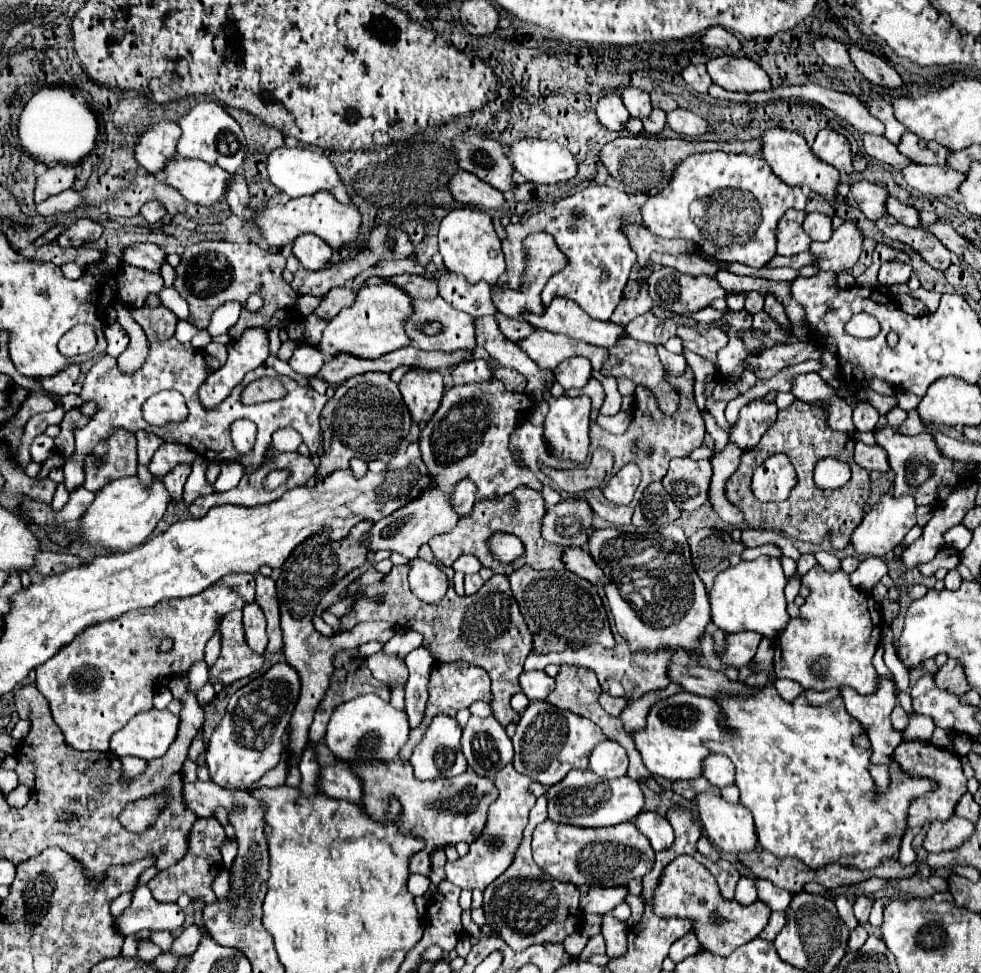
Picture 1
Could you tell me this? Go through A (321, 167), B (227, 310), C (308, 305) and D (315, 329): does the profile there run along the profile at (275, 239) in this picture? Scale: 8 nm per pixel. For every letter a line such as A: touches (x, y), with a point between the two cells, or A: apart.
A: touches (327, 190)
B: apart
C: apart
D: apart

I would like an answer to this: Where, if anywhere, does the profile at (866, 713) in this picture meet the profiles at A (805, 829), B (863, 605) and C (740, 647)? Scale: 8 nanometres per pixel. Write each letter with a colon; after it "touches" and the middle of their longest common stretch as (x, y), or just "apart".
A: touches (871, 749)
B: touches (862, 693)
C: apart

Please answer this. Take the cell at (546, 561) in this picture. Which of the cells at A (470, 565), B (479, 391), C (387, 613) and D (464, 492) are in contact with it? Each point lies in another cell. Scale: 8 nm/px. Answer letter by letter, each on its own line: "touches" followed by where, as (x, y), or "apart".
A: touches (469, 554)
B: touches (509, 492)
C: touches (436, 558)
D: touches (470, 512)

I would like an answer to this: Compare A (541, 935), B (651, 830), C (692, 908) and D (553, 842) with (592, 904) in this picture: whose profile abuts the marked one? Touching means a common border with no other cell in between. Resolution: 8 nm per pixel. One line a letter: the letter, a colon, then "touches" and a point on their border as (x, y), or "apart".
A: touches (578, 905)
B: apart
C: apart
D: touches (607, 886)

